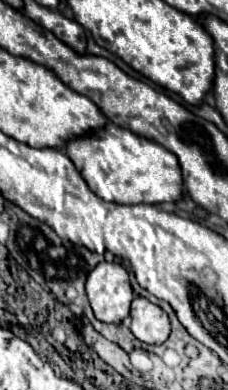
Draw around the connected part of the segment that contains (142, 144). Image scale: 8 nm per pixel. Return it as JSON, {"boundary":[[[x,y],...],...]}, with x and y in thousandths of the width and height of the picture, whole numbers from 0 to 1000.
{"boundary":[[[478,315],[452,336],[303,362],[285,392],[364,449],[399,490],[461,515],[548,526],[689,526],[776,521],[776,510],[803,505],[811,469],[776,403],[697,367],[671,367],[662,356],[636,356],[548,326]]]}

